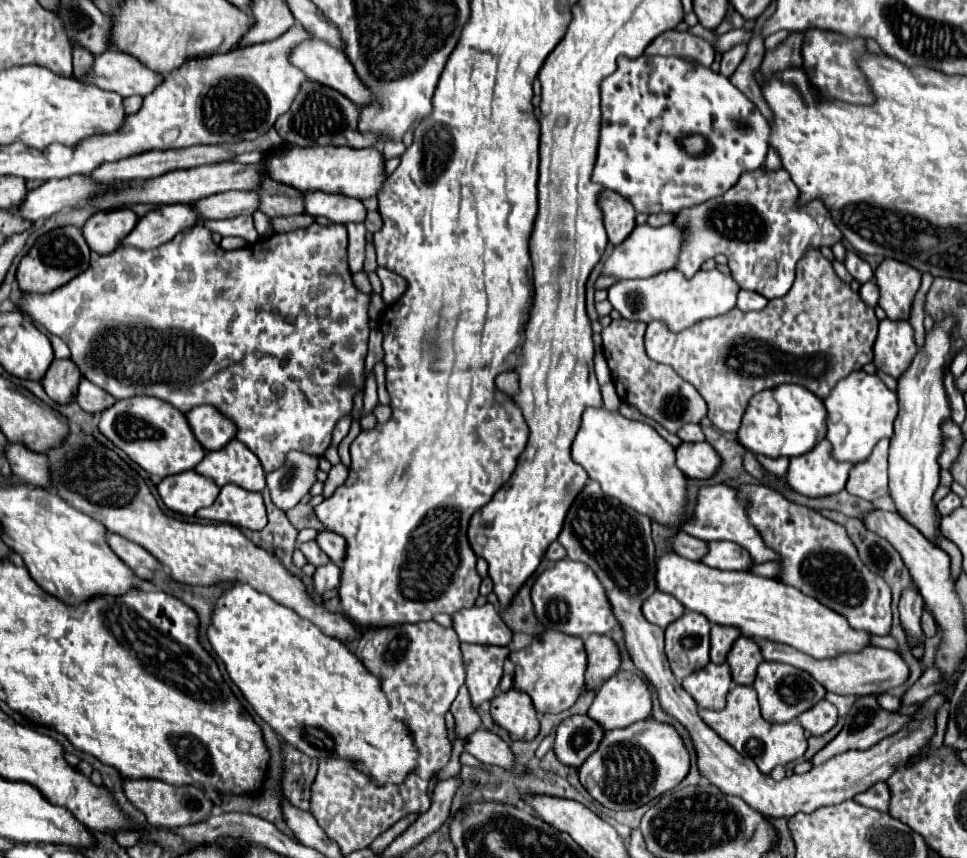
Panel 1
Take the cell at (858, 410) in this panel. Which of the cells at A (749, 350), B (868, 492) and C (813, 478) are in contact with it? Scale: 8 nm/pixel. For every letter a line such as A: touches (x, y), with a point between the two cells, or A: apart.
A: touches (840, 380)
B: touches (872, 450)
C: touches (832, 453)

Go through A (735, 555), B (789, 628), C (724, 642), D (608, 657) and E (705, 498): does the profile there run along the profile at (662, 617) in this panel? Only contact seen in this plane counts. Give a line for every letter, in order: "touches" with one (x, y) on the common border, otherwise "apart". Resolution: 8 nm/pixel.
A: apart
B: touches (674, 598)
C: apart
D: apart
E: apart

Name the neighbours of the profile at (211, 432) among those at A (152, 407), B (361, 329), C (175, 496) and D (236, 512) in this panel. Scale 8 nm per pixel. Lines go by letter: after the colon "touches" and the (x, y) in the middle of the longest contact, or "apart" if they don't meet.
A: touches (192, 431)
B: touches (220, 412)
C: apart
D: apart

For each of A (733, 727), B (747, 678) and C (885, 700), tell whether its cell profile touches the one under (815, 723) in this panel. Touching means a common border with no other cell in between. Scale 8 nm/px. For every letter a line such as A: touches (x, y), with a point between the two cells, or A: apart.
A: touches (802, 726)
B: apart
C: apart

